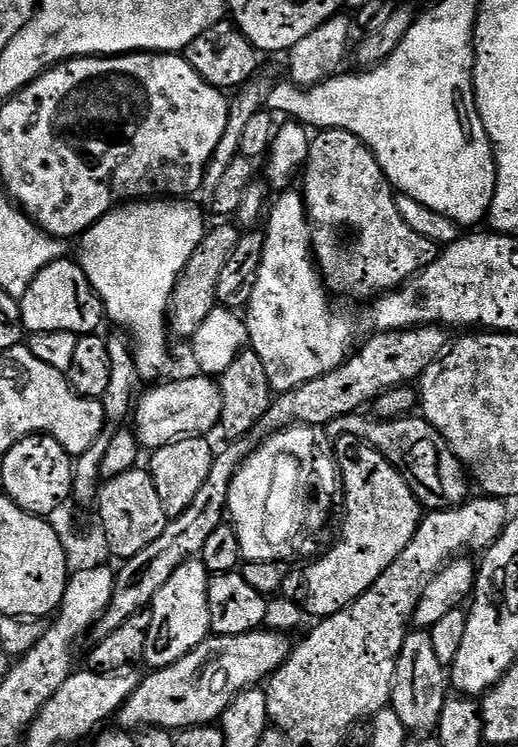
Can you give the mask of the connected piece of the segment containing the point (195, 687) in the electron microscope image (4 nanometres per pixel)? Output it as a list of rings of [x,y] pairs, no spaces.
[[[264,631],[247,632],[241,636],[209,635],[178,662],[149,671],[149,676],[141,679],[130,698],[120,707],[119,727],[124,730],[183,730],[219,721],[238,693],[267,681],[288,661],[293,641],[288,641],[280,632]]]

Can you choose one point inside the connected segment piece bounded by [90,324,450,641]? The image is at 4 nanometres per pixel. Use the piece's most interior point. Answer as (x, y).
(390, 360)

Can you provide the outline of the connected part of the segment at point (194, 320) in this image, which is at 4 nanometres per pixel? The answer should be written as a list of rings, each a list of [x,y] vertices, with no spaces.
[[[216,222],[213,228],[211,225],[205,231],[202,242],[198,242],[198,250],[190,254],[190,262],[186,262],[176,283],[172,302],[168,305],[168,327],[171,335],[176,335],[184,342],[191,341],[198,326],[202,326],[202,322],[206,322],[206,318],[210,318],[210,314],[218,307],[218,281],[226,262],[230,262],[241,235],[241,229],[232,222]]]

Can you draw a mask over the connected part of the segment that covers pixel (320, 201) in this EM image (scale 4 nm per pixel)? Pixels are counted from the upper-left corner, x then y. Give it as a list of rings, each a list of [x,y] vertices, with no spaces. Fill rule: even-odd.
[[[325,128],[317,131],[311,137],[308,145],[308,162],[302,169],[302,180],[303,176],[304,188],[302,187],[302,195],[304,198],[304,207],[308,210],[310,221],[312,254],[329,293],[336,295],[337,292],[338,295],[349,296],[352,300],[364,300],[363,302],[368,302],[373,298],[379,297],[381,294],[387,294],[407,284],[413,276],[417,276],[422,269],[435,262],[438,255],[437,244],[430,242],[430,238],[422,238],[422,234],[414,234],[414,230],[410,230],[410,226],[406,226],[406,222],[402,222],[402,214],[398,214],[398,206],[396,205],[396,196],[394,195],[392,183],[388,181],[386,174],[378,166],[378,162],[371,150],[354,134],[350,134],[341,128]]]

